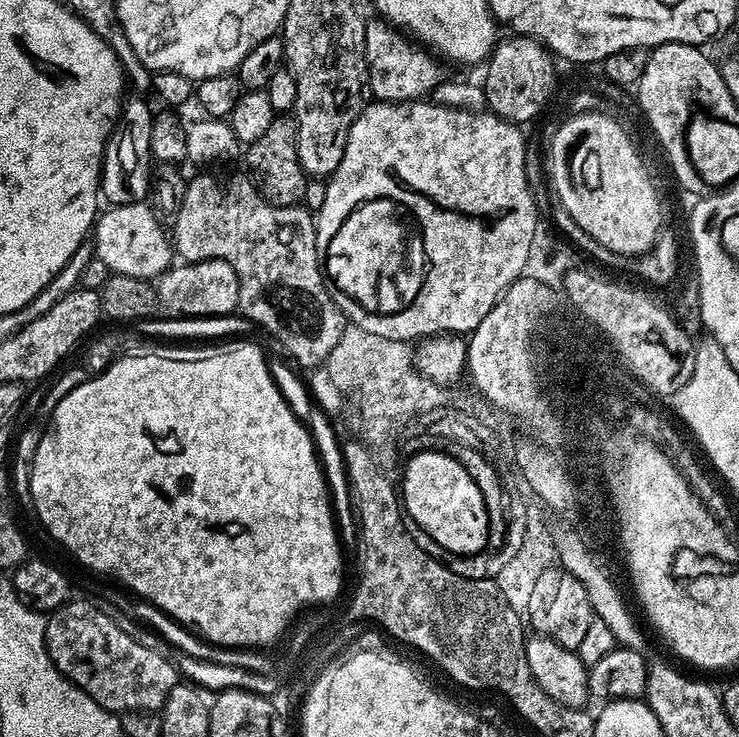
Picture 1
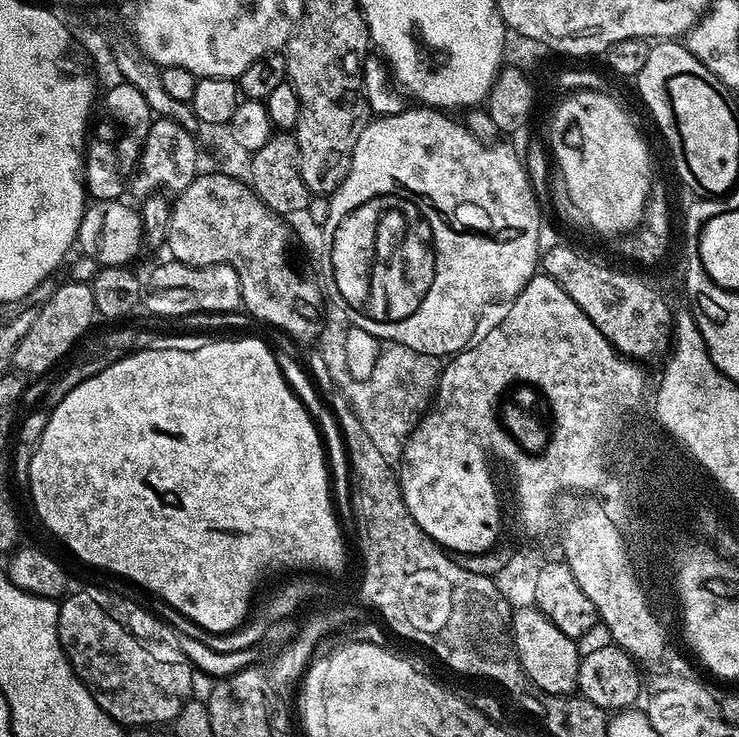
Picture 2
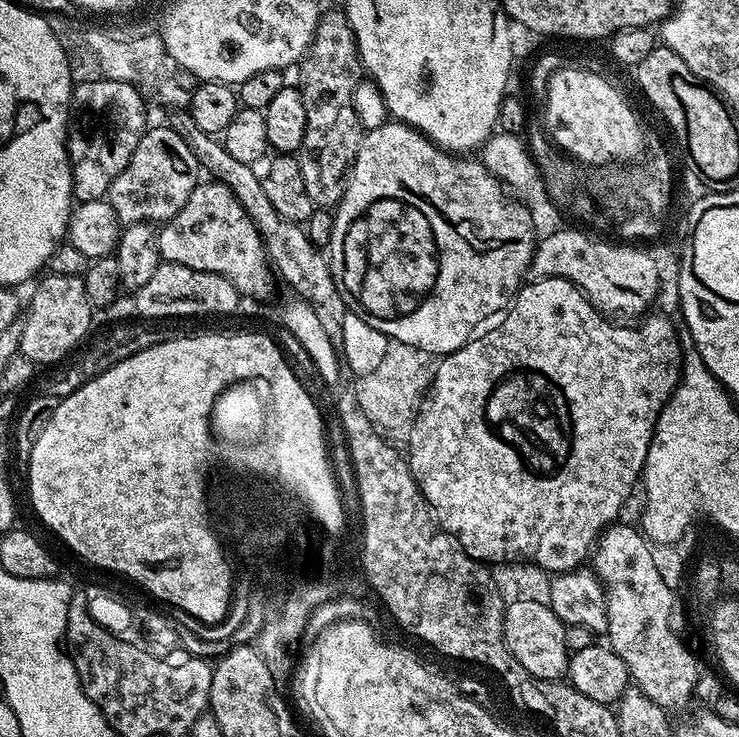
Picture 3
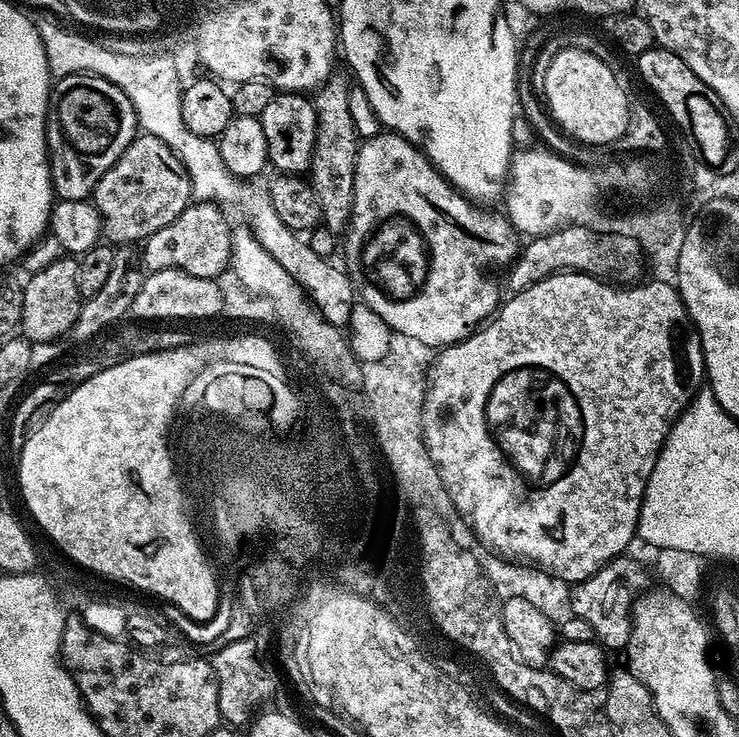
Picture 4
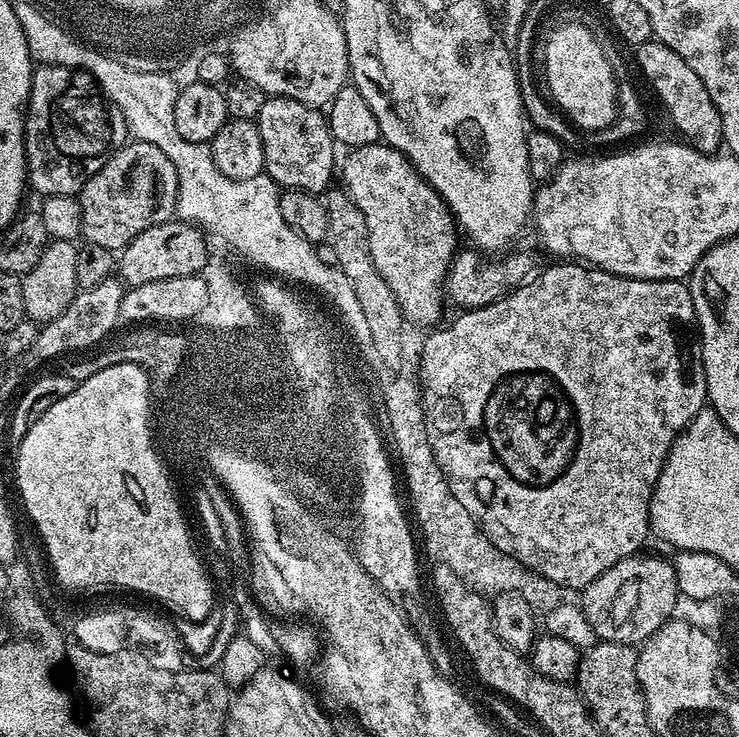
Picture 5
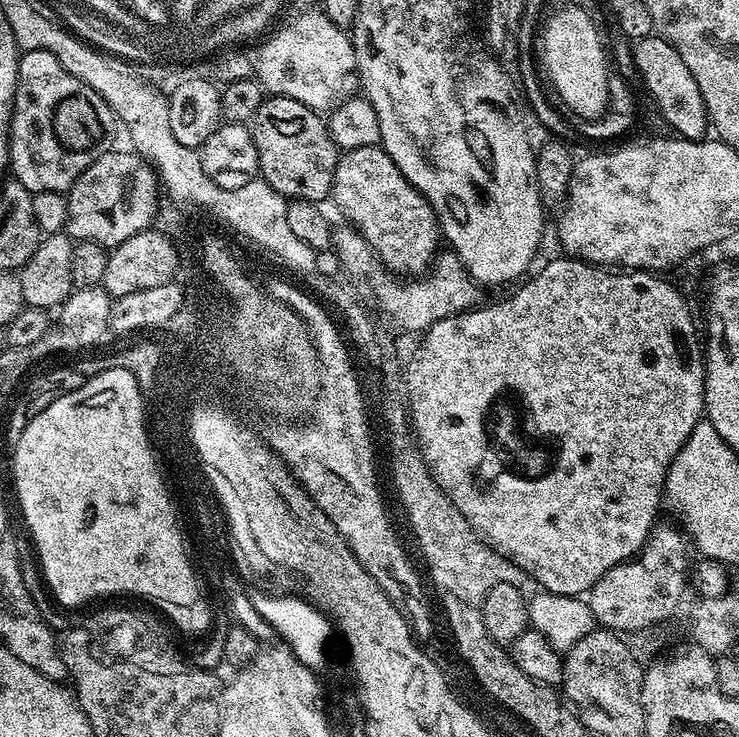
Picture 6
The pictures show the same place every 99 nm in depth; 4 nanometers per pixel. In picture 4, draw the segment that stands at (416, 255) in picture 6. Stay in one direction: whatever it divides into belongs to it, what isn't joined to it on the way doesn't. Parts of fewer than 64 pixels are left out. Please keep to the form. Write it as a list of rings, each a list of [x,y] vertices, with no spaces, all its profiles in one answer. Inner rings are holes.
[[[381,130],[377,136],[367,137],[357,147],[354,192],[360,192],[360,216],[356,220],[356,228],[360,232],[368,230],[378,218],[394,212],[406,212],[412,218],[418,218],[418,224],[422,226],[432,246],[432,270],[424,294],[416,300],[410,300],[408,304],[386,304],[386,312],[380,319],[386,322],[386,326],[390,326],[395,332],[410,334],[410,338],[418,338],[418,342],[426,342],[426,346],[439,350],[447,348],[449,344],[457,344],[459,340],[465,340],[495,313],[502,295],[500,296],[499,290],[492,285],[492,280],[488,277],[488,267],[491,264],[511,265],[522,247],[521,241],[516,241],[518,233],[507,215],[495,216],[492,210],[469,200],[429,162],[419,148],[415,148],[406,138],[387,130]]]

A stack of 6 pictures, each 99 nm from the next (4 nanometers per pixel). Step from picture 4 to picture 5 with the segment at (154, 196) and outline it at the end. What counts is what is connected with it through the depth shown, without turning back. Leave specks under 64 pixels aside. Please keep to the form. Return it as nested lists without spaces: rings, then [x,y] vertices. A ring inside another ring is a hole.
[[[132,140],[88,179],[78,199],[82,210],[83,239],[94,246],[106,246],[106,250],[116,254],[134,242],[142,230],[166,224],[176,216],[178,174],[174,162],[170,162],[158,146]]]

